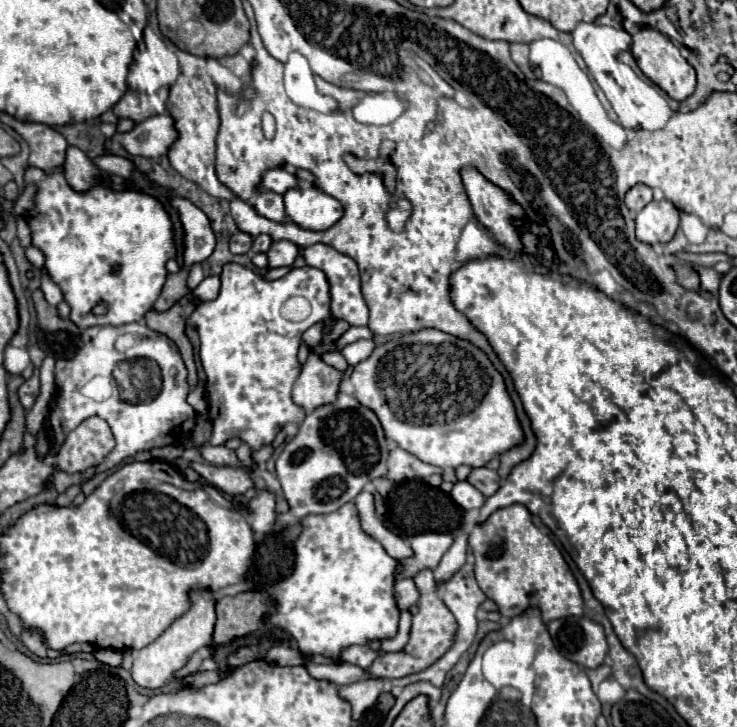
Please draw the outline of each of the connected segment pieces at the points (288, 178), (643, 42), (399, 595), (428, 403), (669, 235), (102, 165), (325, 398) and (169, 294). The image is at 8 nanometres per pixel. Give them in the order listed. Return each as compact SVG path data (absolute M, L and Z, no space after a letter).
M274 168L274 170L268 170L264 174L262 188L278 192L278 194L286 194L288 190L298 188L298 178L296 178L296 174L286 172L284 168Z
M642 28L632 36L632 56L638 64L638 68L648 76L654 84L658 84L670 98L674 100L686 100L694 88L696 88L696 72L694 68L682 58L680 50L668 40L664 34L660 34L654 28Z
M404 578L394 584L394 598L396 598L396 604L400 610L408 610L408 606L416 604L418 592L416 592L412 578Z
M420 330L376 346L366 360L354 366L352 384L356 400L376 412L386 436L426 464L440 468L468 464L480 468L524 442L524 432L502 374L494 368L486 352L472 342L448 336L446 332Z
M652 200L636 214L636 238L644 244L666 244L674 238L680 212L670 200Z
M104 154L104 156L96 158L94 164L104 172L110 172L110 174L116 174L116 176L122 176L122 178L128 178L134 170L134 164L130 160L114 156L114 154Z
M310 352L292 390L292 400L300 404L308 414L318 406L332 404L342 388L342 382L344 372L324 364L314 352Z
M180 268L180 272L168 274L168 278L166 278L166 282L162 286L162 292L160 292L154 308L162 312L162 310L168 310L180 298L184 298L190 292L188 284L186 284L186 278L188 278L188 268Z

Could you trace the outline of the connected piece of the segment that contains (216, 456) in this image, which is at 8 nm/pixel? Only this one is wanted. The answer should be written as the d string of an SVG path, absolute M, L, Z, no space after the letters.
M204 444L204 446L198 446L196 450L210 464L216 464L216 466L232 466L232 468L238 468L240 466L238 460L236 460L234 450L228 450L226 446L210 446L210 444Z

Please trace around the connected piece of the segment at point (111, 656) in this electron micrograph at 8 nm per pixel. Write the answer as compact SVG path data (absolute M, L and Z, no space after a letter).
M96 648L94 652L94 658L100 662L100 664L108 664L108 666L112 666L112 668L118 668L118 666L122 666L122 652L118 652L118 650L112 650L112 648Z

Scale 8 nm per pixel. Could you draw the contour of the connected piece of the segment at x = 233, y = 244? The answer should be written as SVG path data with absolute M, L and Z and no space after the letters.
M236 232L230 240L230 252L232 254L246 254L252 248L252 236L246 232Z

